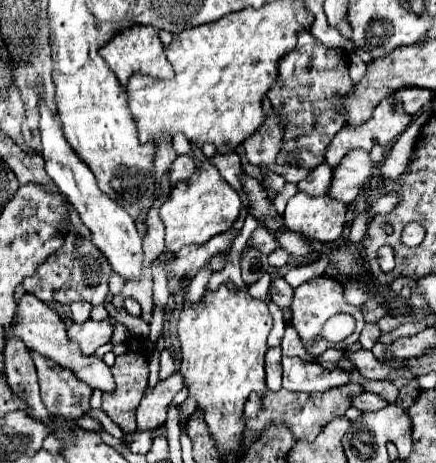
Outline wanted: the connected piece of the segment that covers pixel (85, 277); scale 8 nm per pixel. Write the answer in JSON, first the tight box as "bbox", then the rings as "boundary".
{"bbox":[22,211,110,305],"boundary":[[[70,211],[70,223],[72,227],[68,229],[68,241],[64,243],[62,249],[58,249],[54,255],[48,257],[46,263],[38,267],[38,271],[30,277],[24,277],[22,287],[36,295],[40,301],[58,301],[58,303],[74,303],[74,301],[90,301],[92,305],[100,305],[106,299],[108,293],[108,273],[110,265],[106,257],[92,245],[88,229],[82,225],[80,217],[76,211]]]}

